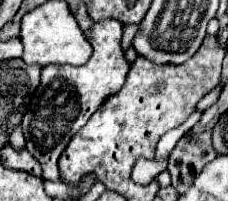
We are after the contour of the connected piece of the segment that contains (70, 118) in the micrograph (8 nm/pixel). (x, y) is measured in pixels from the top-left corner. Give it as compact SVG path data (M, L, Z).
M101 20L93 24L93 30L87 34L93 44L93 56L83 66L57 66L49 64L41 72L41 84L33 94L31 106L23 116L23 134L27 140L27 150L37 158L43 166L43 178L51 182L61 182L61 172L57 160L63 152L63 140L71 140L71 136L87 124L91 114L109 98L119 92L125 84L127 72L131 68L125 52L121 48L123 24L117 20Z

